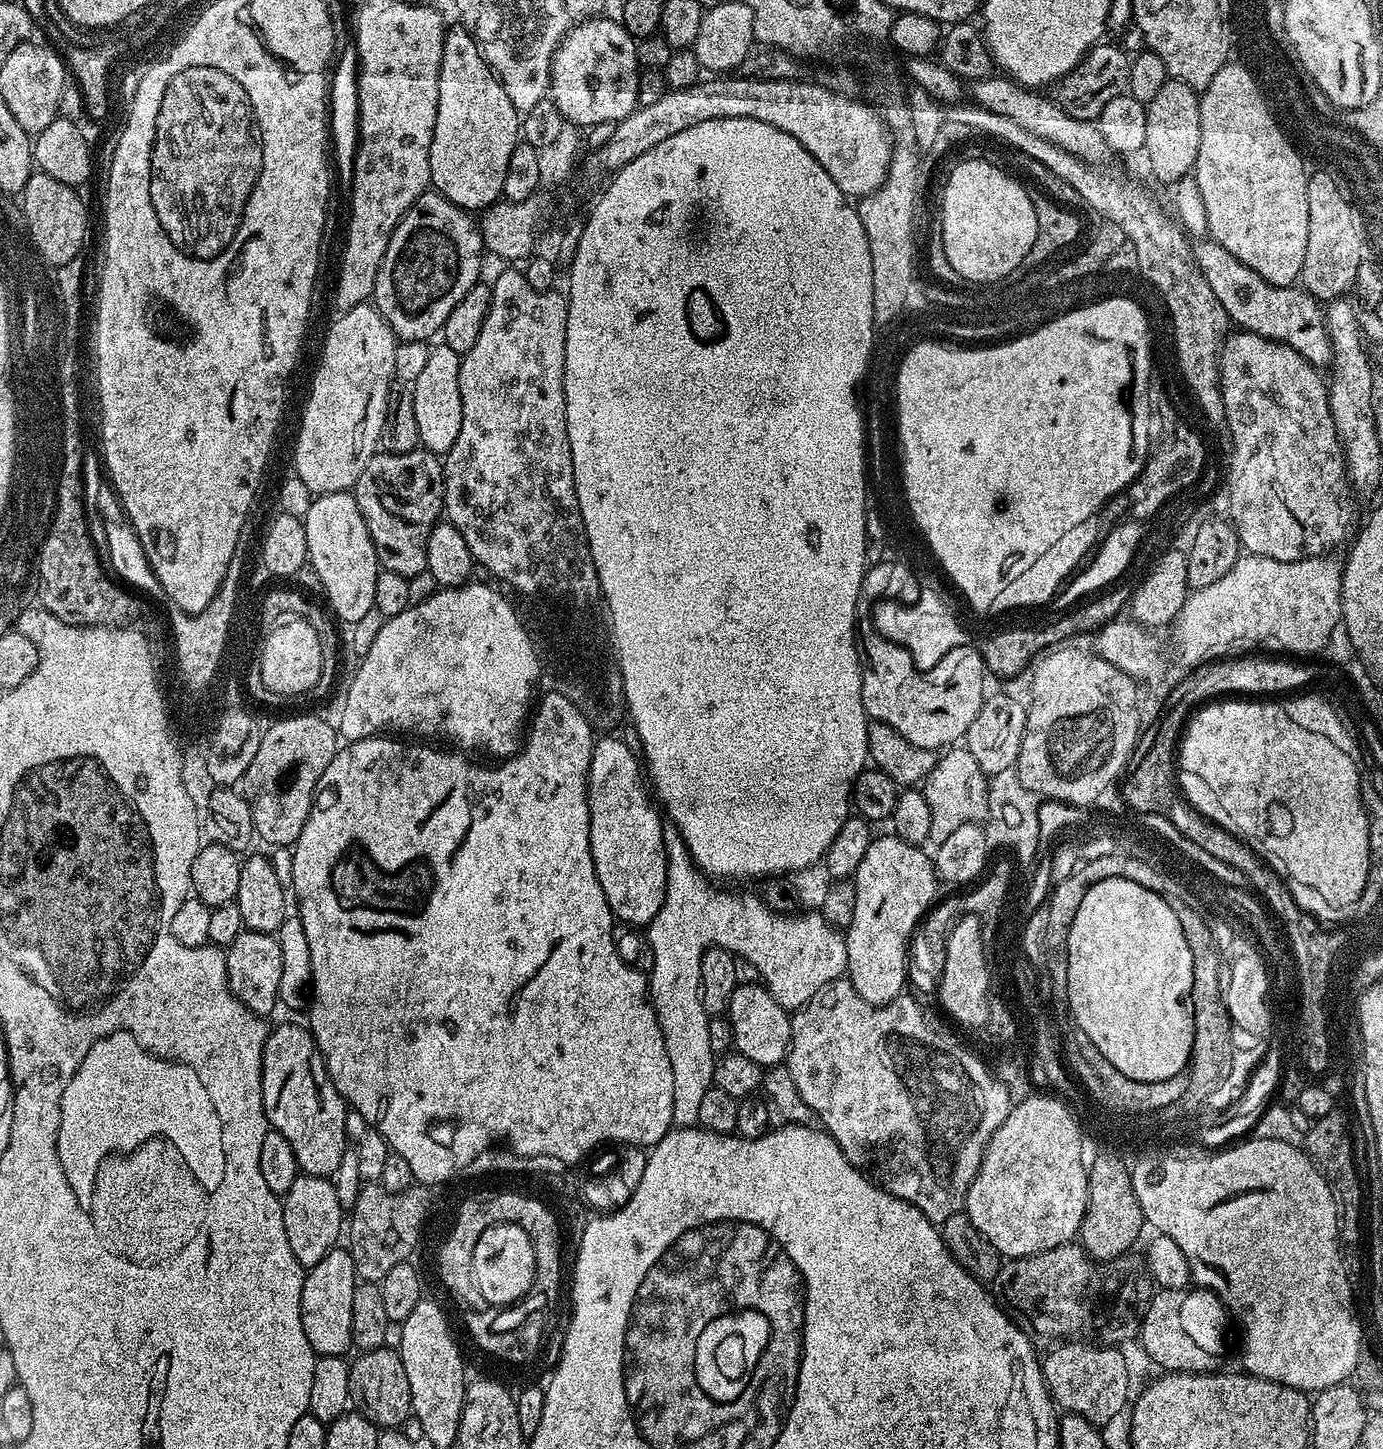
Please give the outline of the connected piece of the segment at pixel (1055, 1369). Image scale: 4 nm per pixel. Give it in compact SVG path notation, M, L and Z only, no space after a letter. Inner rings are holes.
M1079 1338L1060 1342L1042 1360L1044 1385L1048 1394L1065 1413L1073 1412L1097 1426L1105 1426L1130 1404L1128 1396L1128 1360L1121 1349ZM1061 1404L1061 1405L1060 1405Z

